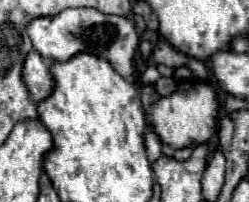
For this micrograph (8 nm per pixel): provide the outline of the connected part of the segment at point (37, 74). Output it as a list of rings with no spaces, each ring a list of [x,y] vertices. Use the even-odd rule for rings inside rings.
[[[31,51],[27,55],[27,61],[23,65],[23,81],[35,103],[47,99],[53,93],[53,87],[55,87],[53,75],[47,67],[47,61],[37,51]]]

